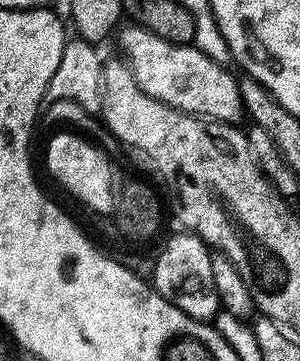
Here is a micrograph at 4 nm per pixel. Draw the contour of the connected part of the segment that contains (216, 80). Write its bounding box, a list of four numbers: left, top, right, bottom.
[117,24,244,124]

